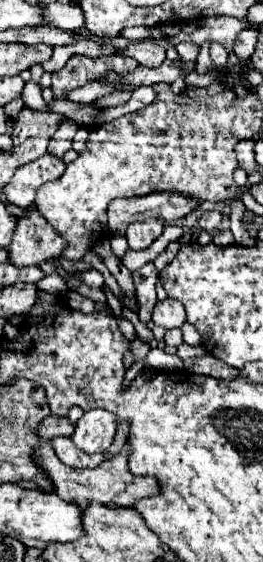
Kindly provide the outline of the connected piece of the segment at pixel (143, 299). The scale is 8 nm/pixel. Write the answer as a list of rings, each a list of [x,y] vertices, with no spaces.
[[[146,263],[144,267],[140,267],[138,271],[132,273],[134,279],[134,287],[136,287],[136,295],[138,295],[138,303],[140,309],[138,313],[142,315],[140,321],[148,323],[150,321],[150,311],[156,305],[156,281],[158,281],[158,269],[152,263]]]

